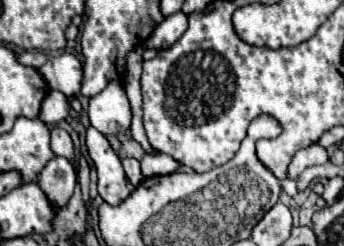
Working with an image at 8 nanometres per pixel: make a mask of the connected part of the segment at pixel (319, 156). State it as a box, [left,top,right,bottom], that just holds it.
[289,143,327,179]

